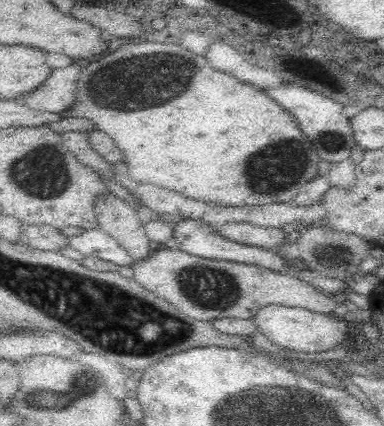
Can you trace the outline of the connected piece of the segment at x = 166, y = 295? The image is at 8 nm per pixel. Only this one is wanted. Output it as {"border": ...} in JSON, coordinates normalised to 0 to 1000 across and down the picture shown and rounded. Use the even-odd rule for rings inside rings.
{"border":[[[406,585],[380,608],[344,624],[346,655],[385,685],[435,704],[474,737],[505,751],[552,746],[654,749],[659,737],[698,716],[807,725],[859,735],[891,714],[880,690],[841,685],[773,648],[672,622],[521,606],[469,587]]]}

